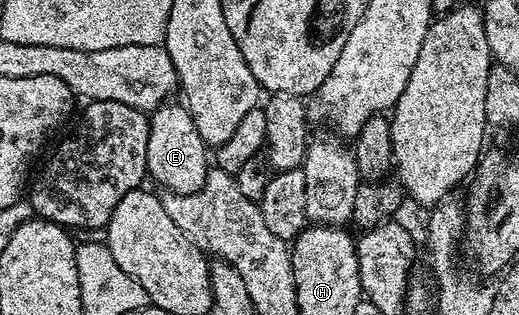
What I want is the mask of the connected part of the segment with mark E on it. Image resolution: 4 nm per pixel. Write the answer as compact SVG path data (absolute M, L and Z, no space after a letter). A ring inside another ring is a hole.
M167 101L155 108L149 116L150 136L148 137L148 153L146 169L149 178L155 179L163 188L163 192L172 195L196 193L204 185L208 164L206 151L208 145L200 137L194 119L181 102Z

